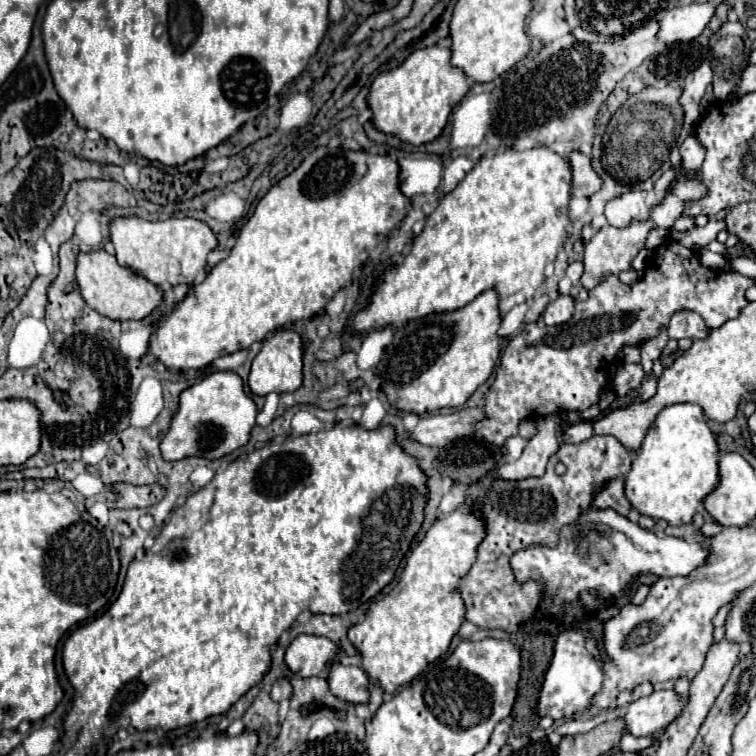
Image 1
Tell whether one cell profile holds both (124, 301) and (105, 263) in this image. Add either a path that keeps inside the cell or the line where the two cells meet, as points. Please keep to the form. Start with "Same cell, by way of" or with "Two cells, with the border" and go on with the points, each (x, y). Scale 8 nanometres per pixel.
Same cell, by way of (113, 283)

